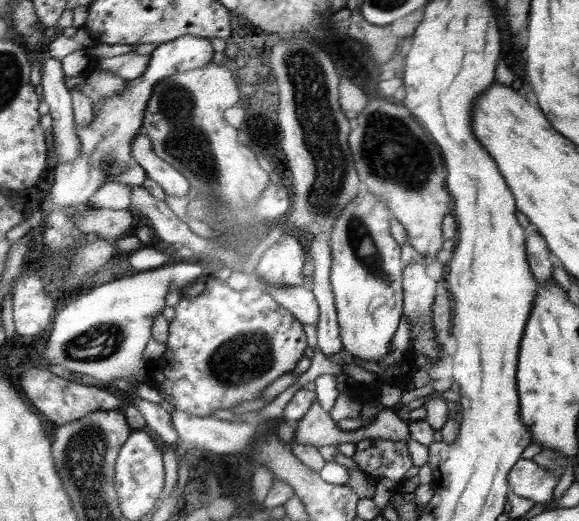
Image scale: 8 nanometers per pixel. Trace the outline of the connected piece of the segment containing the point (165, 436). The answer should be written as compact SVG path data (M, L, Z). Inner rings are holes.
M132 394L130 398L132 401L134 400L132 405L143 415L146 427L152 429L164 443L173 444L181 441L176 429L174 429L171 415L166 409L158 403L143 399L138 395Z

